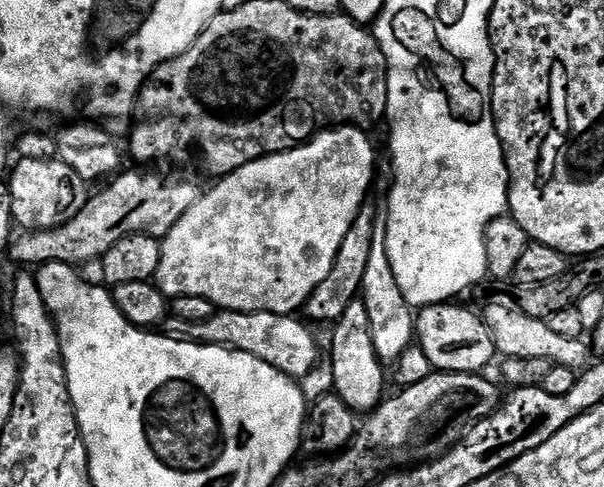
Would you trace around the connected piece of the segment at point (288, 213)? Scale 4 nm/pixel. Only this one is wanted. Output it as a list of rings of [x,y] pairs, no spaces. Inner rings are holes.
[[[332,127],[316,132],[310,141],[296,145],[294,149],[286,149],[283,153],[274,153],[268,157],[257,159],[253,163],[245,163],[237,171],[228,173],[226,177],[220,177],[214,183],[211,190],[204,192],[177,219],[177,223],[167,233],[167,236],[161,241],[161,263],[157,267],[153,281],[159,286],[159,290],[164,297],[174,299],[179,296],[200,296],[201,299],[207,299],[209,303],[219,309],[228,309],[229,311],[269,311],[277,315],[295,315],[306,306],[309,295],[317,287],[317,283],[325,283],[325,275],[333,271],[333,259],[337,259],[337,251],[341,251],[341,243],[345,235],[349,232],[349,227],[357,219],[360,210],[365,207],[363,201],[373,189],[373,178],[377,173],[377,156],[375,149],[371,146],[371,141],[366,137],[364,130],[359,127]]]

